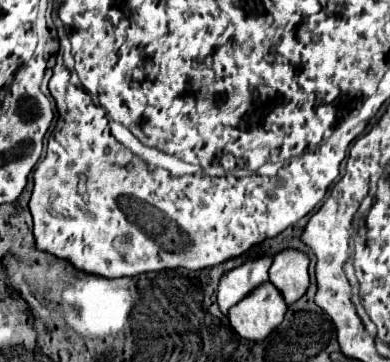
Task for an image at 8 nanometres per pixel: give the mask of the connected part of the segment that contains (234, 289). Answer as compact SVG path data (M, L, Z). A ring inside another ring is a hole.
M263 256L257 260L251 260L239 268L233 268L231 272L225 272L219 282L219 308L227 316L229 308L239 304L247 294L251 294L259 284L269 282L269 266L271 258Z

